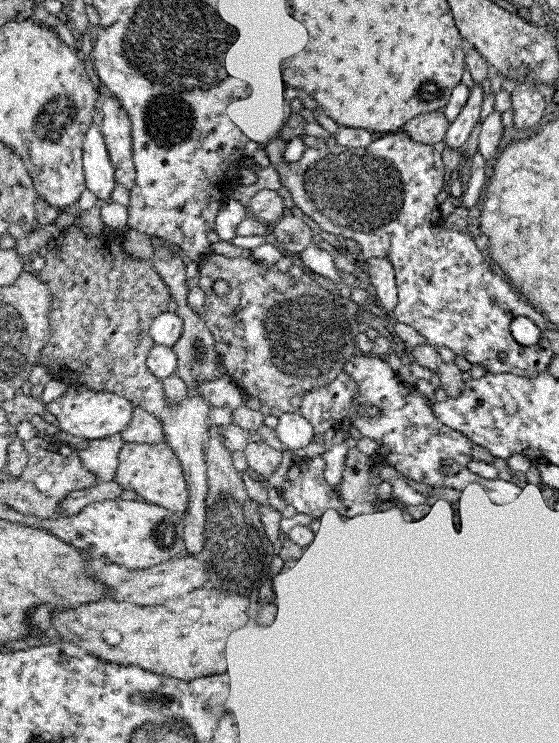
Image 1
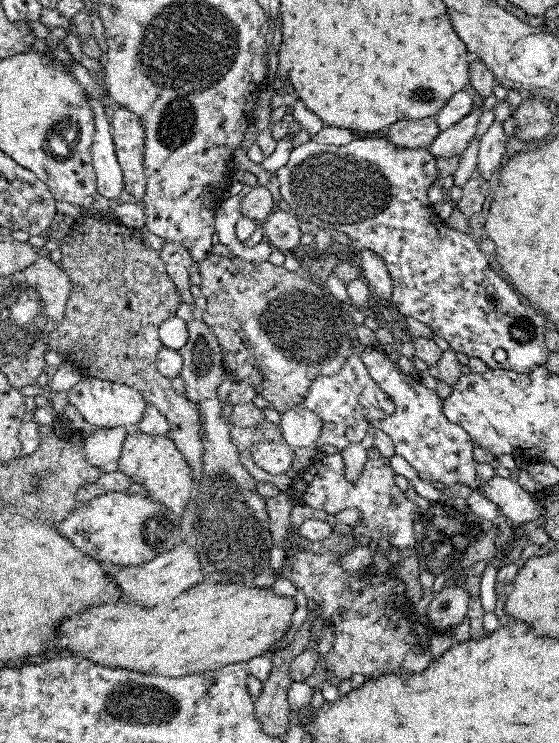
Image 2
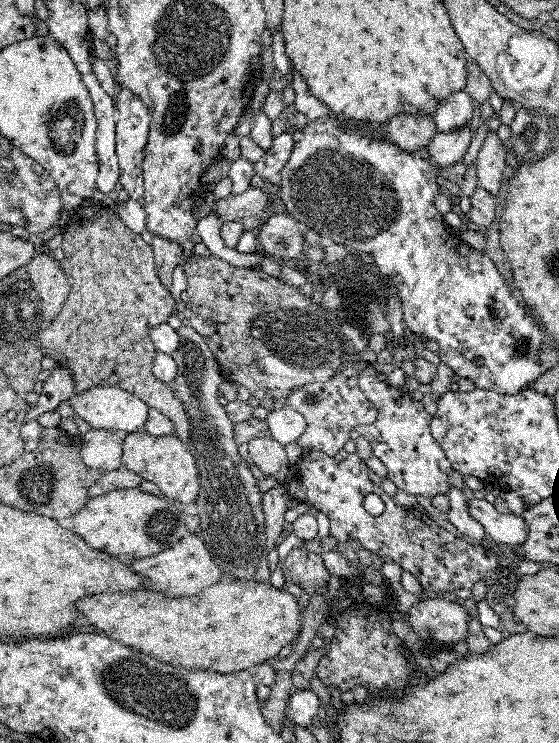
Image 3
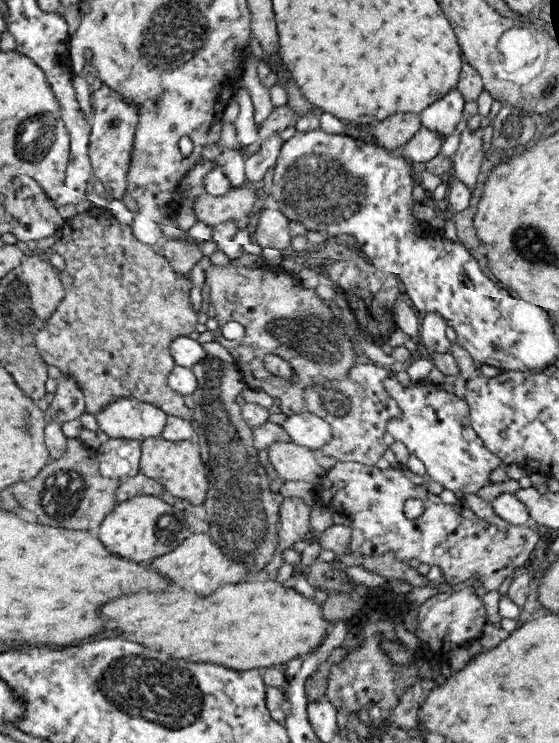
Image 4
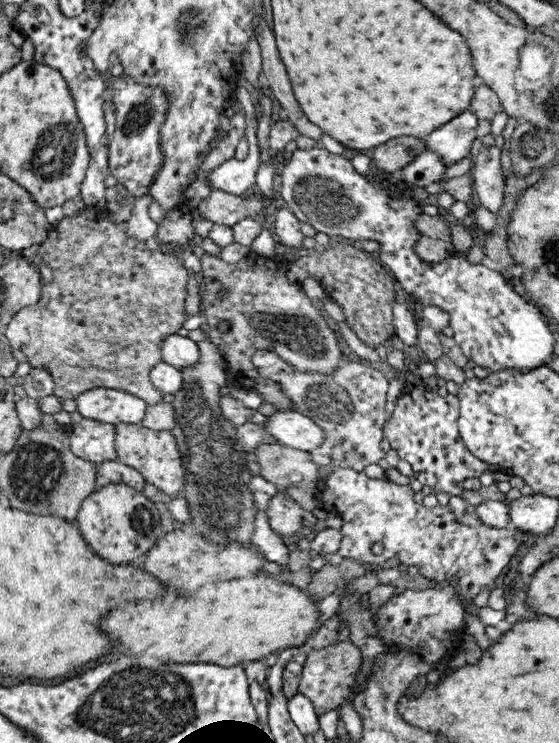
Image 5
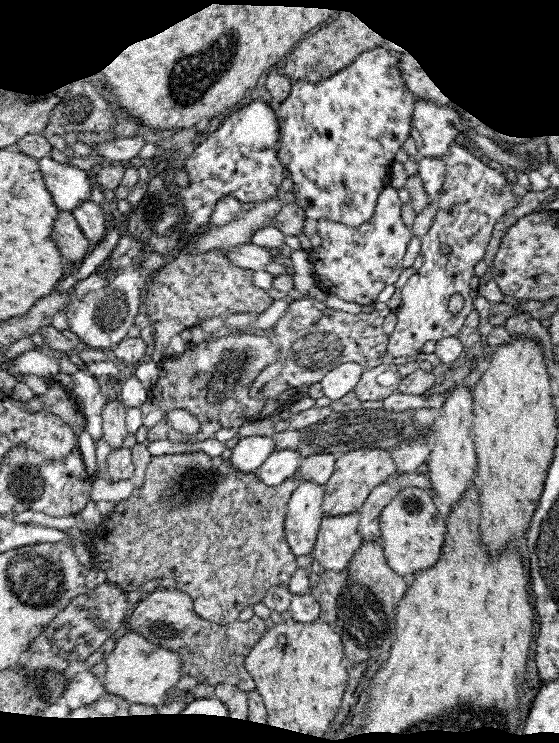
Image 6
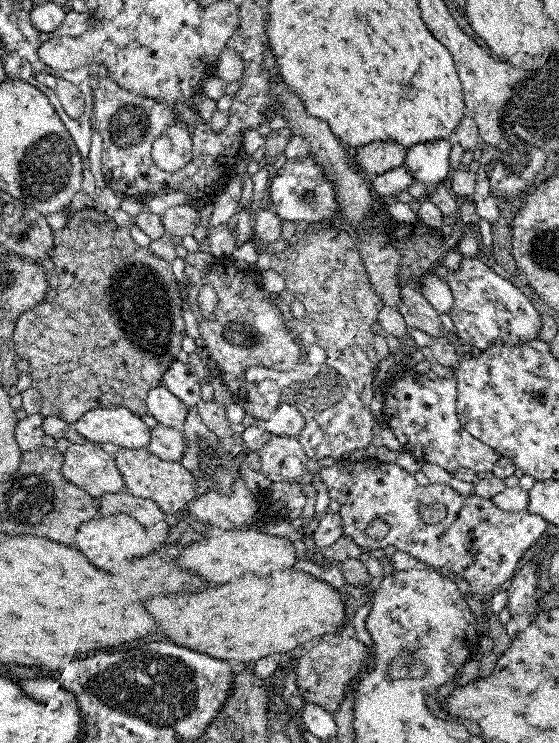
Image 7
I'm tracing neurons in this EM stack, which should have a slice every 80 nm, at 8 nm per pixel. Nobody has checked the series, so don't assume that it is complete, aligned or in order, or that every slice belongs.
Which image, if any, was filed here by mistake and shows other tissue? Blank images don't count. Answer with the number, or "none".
none

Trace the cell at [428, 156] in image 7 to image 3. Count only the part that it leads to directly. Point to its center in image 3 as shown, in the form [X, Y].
[456, 110]

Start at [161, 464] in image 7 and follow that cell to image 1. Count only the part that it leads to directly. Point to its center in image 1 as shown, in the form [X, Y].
[151, 469]

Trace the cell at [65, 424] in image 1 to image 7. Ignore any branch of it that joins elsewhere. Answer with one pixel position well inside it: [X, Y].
[117, 426]

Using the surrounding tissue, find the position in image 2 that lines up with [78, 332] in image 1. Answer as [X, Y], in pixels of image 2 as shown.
[95, 316]

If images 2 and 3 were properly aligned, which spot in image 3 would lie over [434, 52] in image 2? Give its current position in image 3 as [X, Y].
[431, 41]

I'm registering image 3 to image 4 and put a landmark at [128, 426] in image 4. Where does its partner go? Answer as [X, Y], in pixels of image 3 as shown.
[113, 418]

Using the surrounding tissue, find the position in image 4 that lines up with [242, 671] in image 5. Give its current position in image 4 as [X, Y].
[258, 678]

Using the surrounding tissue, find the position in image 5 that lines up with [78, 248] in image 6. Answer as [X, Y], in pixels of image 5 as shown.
[380, 165]

